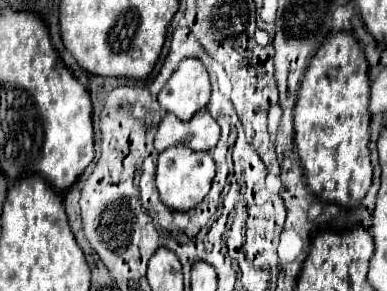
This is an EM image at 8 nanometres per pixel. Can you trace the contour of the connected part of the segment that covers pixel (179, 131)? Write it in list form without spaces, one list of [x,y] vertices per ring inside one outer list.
[[[202,108],[188,122],[182,122],[176,114],[166,112],[158,124],[154,146],[158,152],[174,144],[190,144],[194,150],[212,150],[218,144],[220,126],[210,116],[208,108]]]

